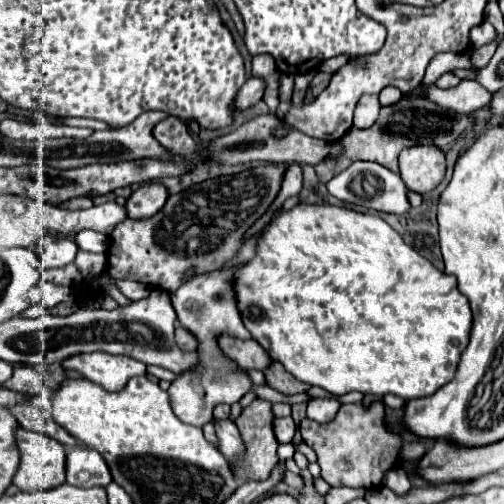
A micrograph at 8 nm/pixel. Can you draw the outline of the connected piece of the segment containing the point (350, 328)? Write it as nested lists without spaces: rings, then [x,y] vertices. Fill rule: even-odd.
[[[296,204],[292,210],[282,212],[270,224],[270,228],[260,238],[256,256],[238,272],[238,306],[242,310],[244,326],[250,330],[252,338],[260,342],[276,362],[282,362],[284,368],[296,380],[306,382],[310,386],[320,386],[332,394],[346,394],[356,390],[378,398],[384,398],[386,394],[396,394],[404,400],[432,396],[438,388],[442,388],[456,376],[460,356],[466,350],[472,332],[472,310],[468,298],[458,292],[454,276],[440,272],[432,266],[430,260],[426,260],[414,248],[404,244],[402,236],[392,226],[388,226],[380,216],[360,214],[356,210],[332,204]]]

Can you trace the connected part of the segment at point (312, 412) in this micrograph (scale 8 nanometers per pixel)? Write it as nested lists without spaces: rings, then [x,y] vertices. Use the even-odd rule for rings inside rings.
[[[312,398],[308,402],[308,418],[314,422],[330,422],[334,414],[338,412],[340,404],[336,400],[322,400],[322,398]]]

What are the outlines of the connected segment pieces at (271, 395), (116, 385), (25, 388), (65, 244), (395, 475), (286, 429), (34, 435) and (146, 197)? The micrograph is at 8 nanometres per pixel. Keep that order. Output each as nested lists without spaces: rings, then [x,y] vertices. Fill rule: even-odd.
[[[267,384],[261,386],[253,385],[251,390],[255,392],[259,399],[267,400],[272,404],[282,402],[293,405],[296,403],[308,402],[311,399],[311,397],[307,393],[300,393],[293,396],[283,395],[272,389]]]
[[[106,352],[70,356],[62,362],[62,366],[78,372],[82,378],[102,386],[108,392],[124,390],[128,380],[134,376],[146,376],[146,364],[128,356],[114,356]]]
[[[16,366],[12,378],[4,386],[18,390],[22,394],[38,394],[44,388],[40,372],[30,366]]]
[[[46,236],[38,242],[36,252],[40,254],[40,260],[44,268],[60,268],[70,262],[74,262],[78,246],[70,238],[58,238],[58,236]]]
[[[394,468],[394,470],[388,470],[386,472],[386,478],[384,478],[384,482],[382,482],[384,486],[388,486],[394,494],[398,494],[398,496],[404,496],[404,494],[408,494],[410,492],[410,488],[412,488],[412,484],[410,484],[410,480],[408,480],[408,476],[404,474],[404,470],[402,468]]]
[[[276,418],[274,432],[276,432],[278,442],[292,442],[292,438],[296,434],[296,424],[292,418]]]
[[[18,428],[16,444],[22,458],[14,484],[22,492],[50,490],[66,482],[66,448],[60,442],[38,432]]]
[[[146,182],[142,184],[126,202],[126,210],[130,218],[148,218],[156,214],[168,198],[168,190],[160,182]]]

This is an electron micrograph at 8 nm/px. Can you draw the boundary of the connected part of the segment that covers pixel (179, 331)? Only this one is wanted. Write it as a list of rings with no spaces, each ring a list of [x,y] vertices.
[[[182,326],[176,328],[176,344],[182,352],[192,352],[196,350],[196,342],[194,342],[194,336],[190,336],[190,332],[186,332]]]

